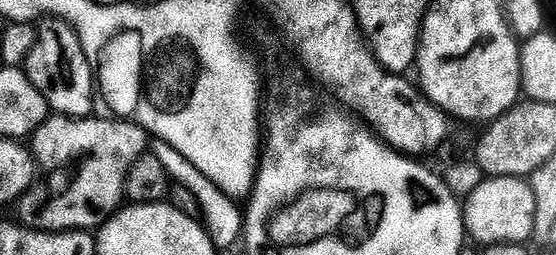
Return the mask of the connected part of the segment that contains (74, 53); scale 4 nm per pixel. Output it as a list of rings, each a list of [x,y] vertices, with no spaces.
[[[45,22],[37,28],[37,41],[25,59],[25,77],[41,91],[50,109],[58,116],[89,118],[93,112],[95,96],[95,68],[89,65],[90,57],[81,45],[81,38],[65,22]]]

